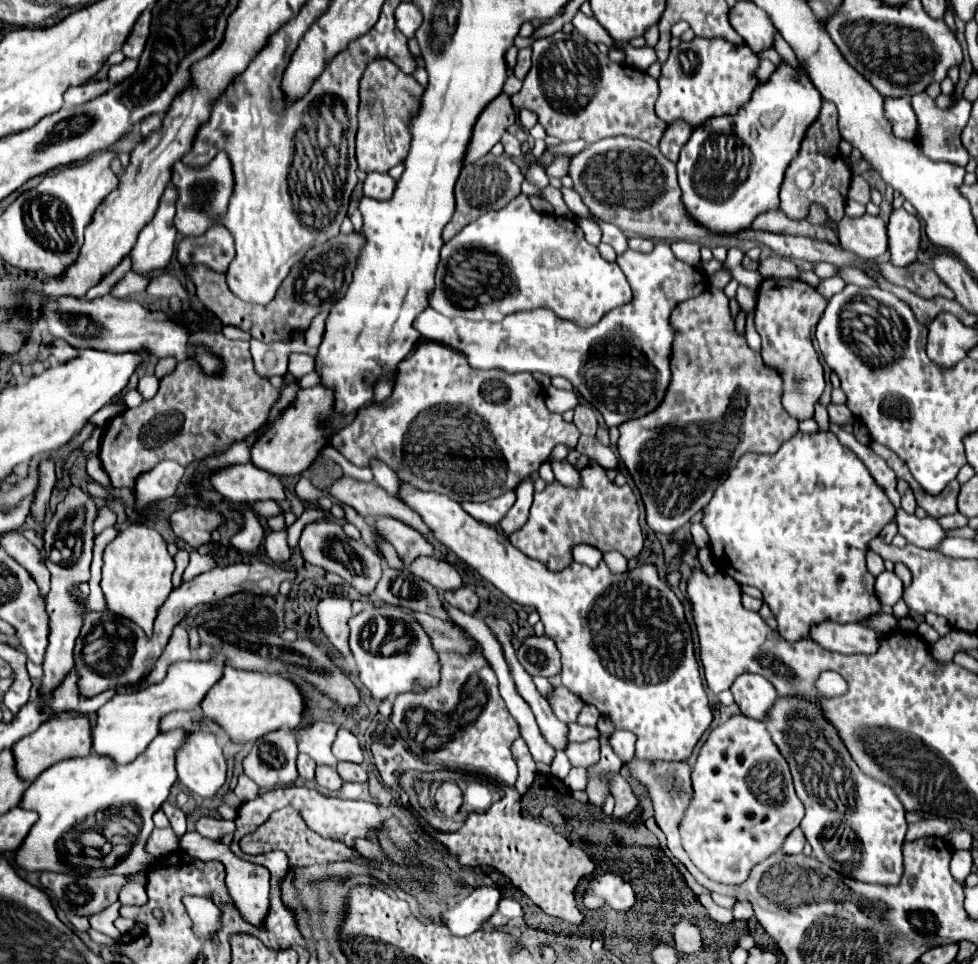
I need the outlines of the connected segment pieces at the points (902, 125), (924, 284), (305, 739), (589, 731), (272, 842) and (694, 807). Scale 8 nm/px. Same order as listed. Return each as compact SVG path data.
M888 98L888 100L884 100L884 110L886 110L886 118L890 120L890 124L894 128L894 134L898 138L914 142L916 134L918 134L918 120L910 106L910 100L906 100L906 98L890 100Z
M884 262L884 264L878 264L878 270L892 284L906 286L908 290L912 290L914 294L922 298L944 296L948 300L954 300L954 292L946 284L942 284L942 280L938 280L936 272L930 266L922 262L910 264L908 268L896 268L890 262Z
M316 722L310 728L300 728L298 730L298 750L308 754L310 758L314 758L316 764L334 768L338 764L338 760L332 754L330 746L336 740L336 732L338 732L338 728L328 722Z
M570 724L568 738L574 740L574 742L586 742L590 738L600 740L600 732L596 728L588 728L588 726L580 726L580 724Z
M286 806L282 810L276 810L254 834L248 834L246 838L242 838L240 848L242 848L242 852L262 852L262 854L272 852L272 850L284 850L290 856L290 864L292 866L332 864L332 862L344 862L344 860L356 856L342 842L326 840L326 838L318 836L314 830L310 830L306 826L306 822L302 820L302 816L294 808L290 808L290 806Z
M736 714L728 722L710 730L692 766L692 800L680 822L682 848L710 880L722 884L742 884L758 862L782 850L788 834L800 826L802 816L804 806L794 792L788 764L760 720Z

